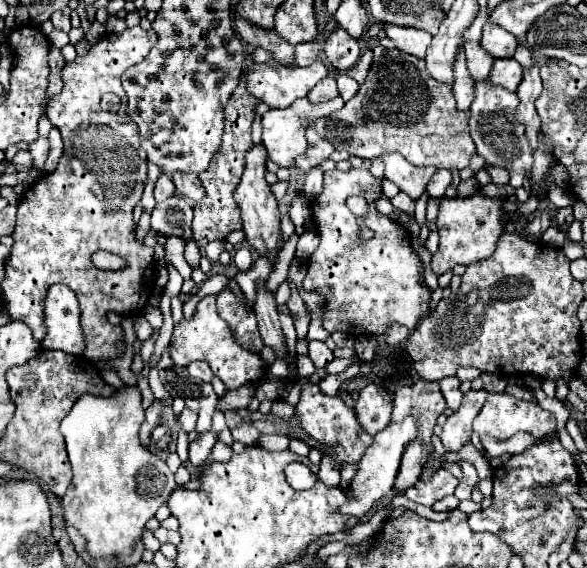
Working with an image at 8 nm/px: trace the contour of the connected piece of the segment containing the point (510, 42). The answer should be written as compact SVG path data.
M485 23L481 47L495 59L507 59L507 57L513 57L515 47L517 47L517 39L511 33L507 33L505 29L501 29L499 25Z

